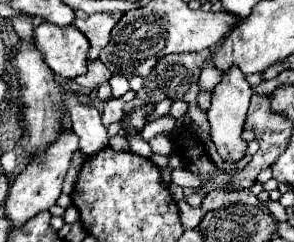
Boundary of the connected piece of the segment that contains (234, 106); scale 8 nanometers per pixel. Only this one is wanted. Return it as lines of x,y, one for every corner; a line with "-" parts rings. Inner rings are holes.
231,66
223,74
221,82
213,88
211,108
207,110
207,118
209,118
209,124
211,124
211,140
217,146
217,152
221,154
221,158
227,160
227,162
237,162
245,152
247,144
241,140
241,132
243,132
243,122
245,122
245,114
247,114
247,108
249,108
251,94
253,94
251,84
247,82
245,74
237,66

